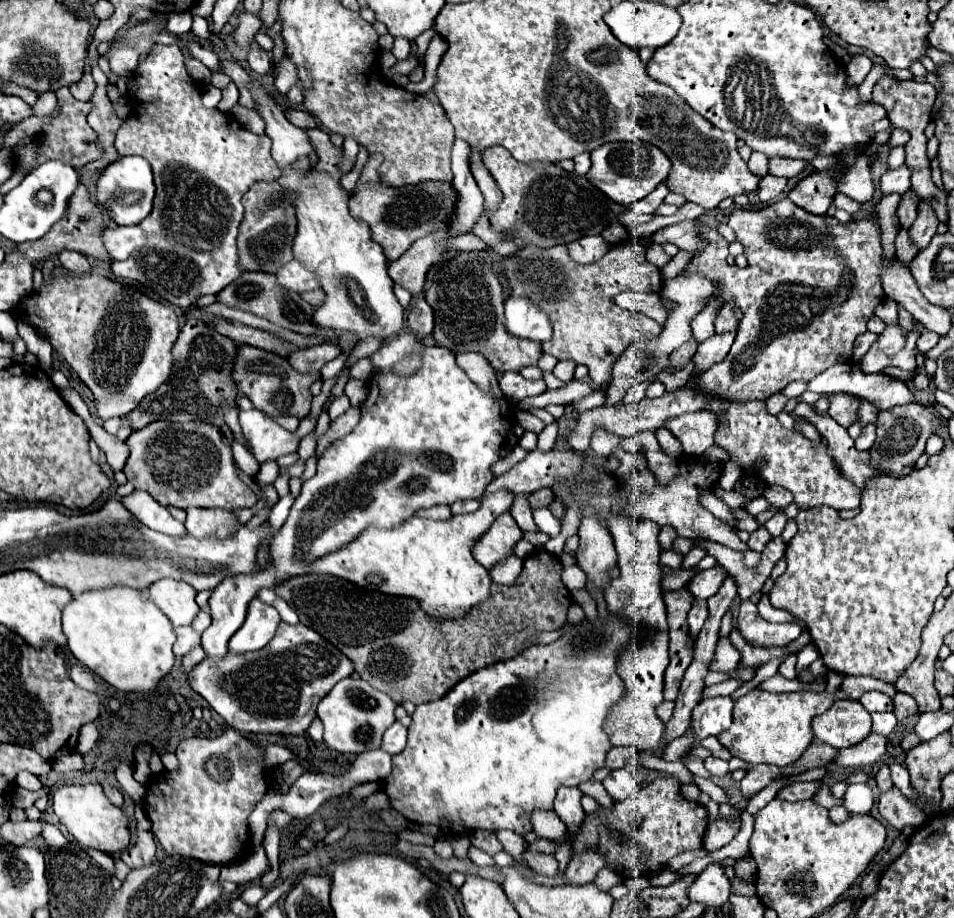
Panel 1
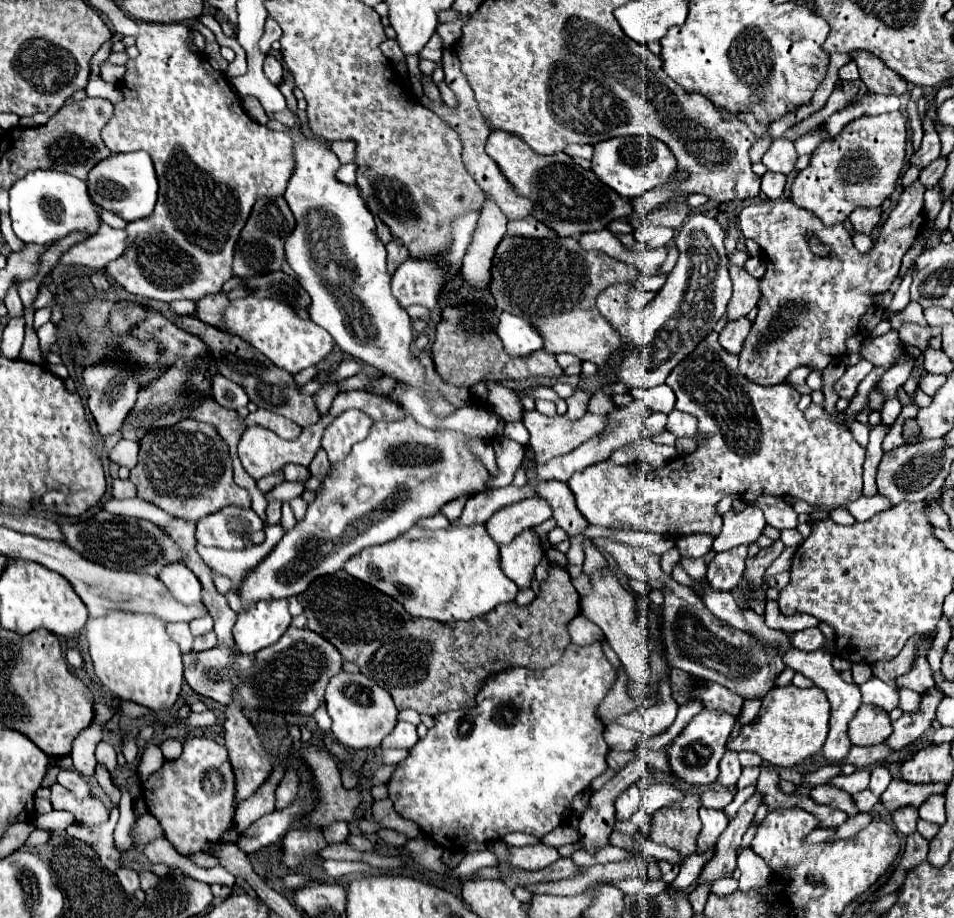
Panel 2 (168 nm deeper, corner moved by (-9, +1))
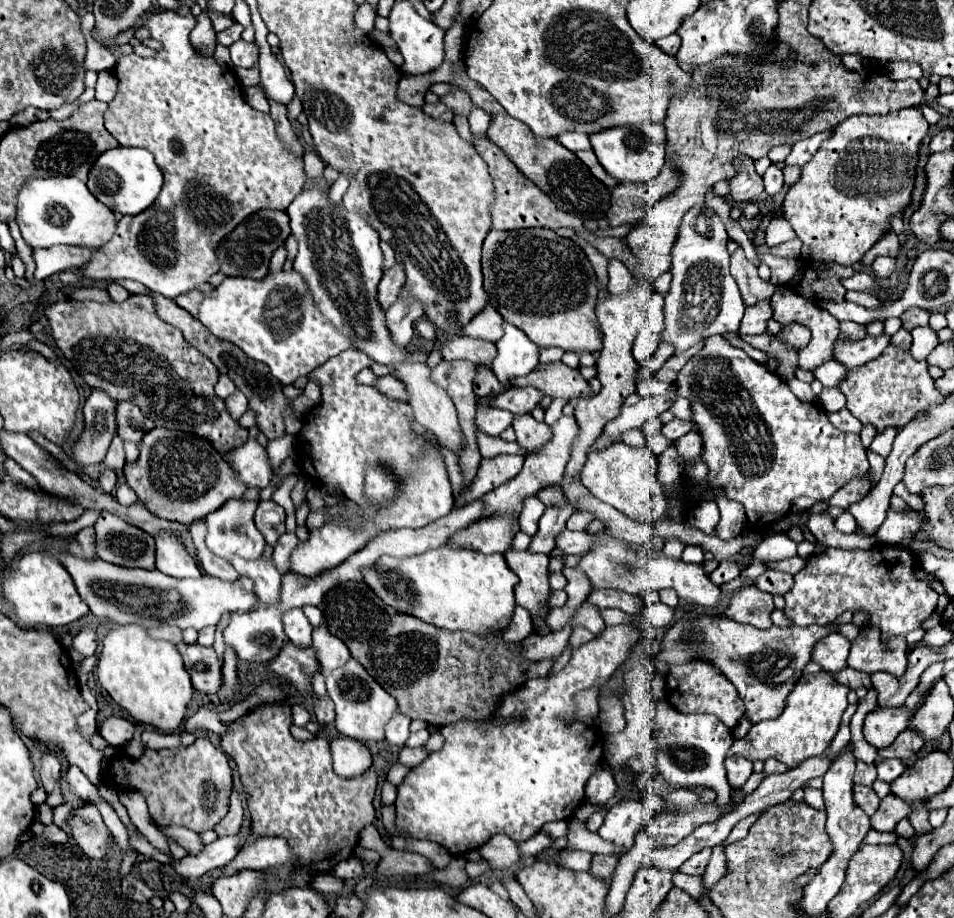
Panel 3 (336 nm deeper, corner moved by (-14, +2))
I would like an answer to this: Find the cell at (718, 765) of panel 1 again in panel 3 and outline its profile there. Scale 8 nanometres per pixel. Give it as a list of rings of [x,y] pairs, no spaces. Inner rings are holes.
[[[726,758],[726,778],[732,788],[742,788],[752,774],[752,762],[744,758]]]

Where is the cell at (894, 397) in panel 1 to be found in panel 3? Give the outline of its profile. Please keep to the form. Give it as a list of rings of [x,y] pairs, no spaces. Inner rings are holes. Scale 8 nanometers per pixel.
[[[888,428],[886,432],[878,434],[878,436],[872,440],[872,444],[868,446],[868,450],[872,450],[872,452],[880,454],[882,458],[886,458],[886,456],[890,454],[890,448],[892,448],[892,442],[894,442],[894,436],[896,436],[896,434],[898,434],[896,428]]]

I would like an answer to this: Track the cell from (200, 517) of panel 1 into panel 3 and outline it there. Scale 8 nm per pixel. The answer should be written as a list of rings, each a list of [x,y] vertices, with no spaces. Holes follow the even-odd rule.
[[[228,500],[226,504],[222,504],[222,508],[210,512],[210,516],[206,516],[206,524],[208,524],[208,534],[206,534],[206,546],[220,558],[230,560],[232,556],[240,556],[246,560],[256,560],[262,556],[264,552],[264,538],[258,532],[256,524],[254,524],[254,510],[256,510],[258,502],[240,502],[240,500]]]

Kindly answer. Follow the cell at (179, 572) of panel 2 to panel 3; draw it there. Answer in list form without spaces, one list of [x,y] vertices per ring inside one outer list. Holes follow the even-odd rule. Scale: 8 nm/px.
[[[162,530],[154,536],[156,542],[156,568],[174,578],[194,578],[200,576],[196,558],[188,554],[184,542],[174,536],[174,532]]]

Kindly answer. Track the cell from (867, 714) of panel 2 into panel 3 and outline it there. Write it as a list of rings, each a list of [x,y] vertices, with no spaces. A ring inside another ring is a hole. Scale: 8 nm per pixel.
[[[932,686],[922,694],[922,700],[918,702],[916,708],[882,708],[876,712],[870,712],[864,720],[864,738],[868,744],[874,748],[886,748],[890,746],[896,736],[908,728],[912,716],[918,712],[918,708],[924,704],[926,696],[930,694]]]

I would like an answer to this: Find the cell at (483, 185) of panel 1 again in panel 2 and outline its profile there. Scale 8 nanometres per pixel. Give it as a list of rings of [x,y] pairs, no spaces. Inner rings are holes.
[[[487,195],[481,207],[481,225],[477,225],[477,233],[473,233],[473,245],[469,245],[469,253],[465,255],[461,275],[469,285],[485,287],[491,279],[491,263],[497,245],[505,237],[507,217],[497,207],[491,195]]]

